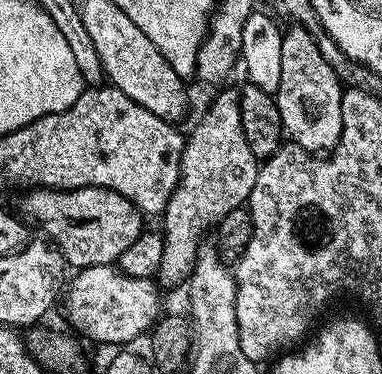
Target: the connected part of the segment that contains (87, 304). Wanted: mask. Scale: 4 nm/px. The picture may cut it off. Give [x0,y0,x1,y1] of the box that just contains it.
[61,265,161,347]

